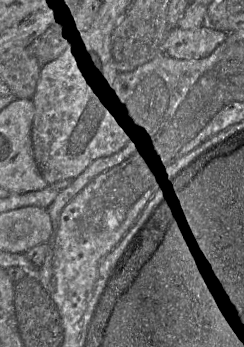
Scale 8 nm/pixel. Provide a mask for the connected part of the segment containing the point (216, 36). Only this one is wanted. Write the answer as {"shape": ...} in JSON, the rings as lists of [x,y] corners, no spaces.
{"shape":[[[208,26],[184,30],[175,27],[163,44],[163,54],[176,59],[200,59],[209,56],[227,37],[226,32]]]}

